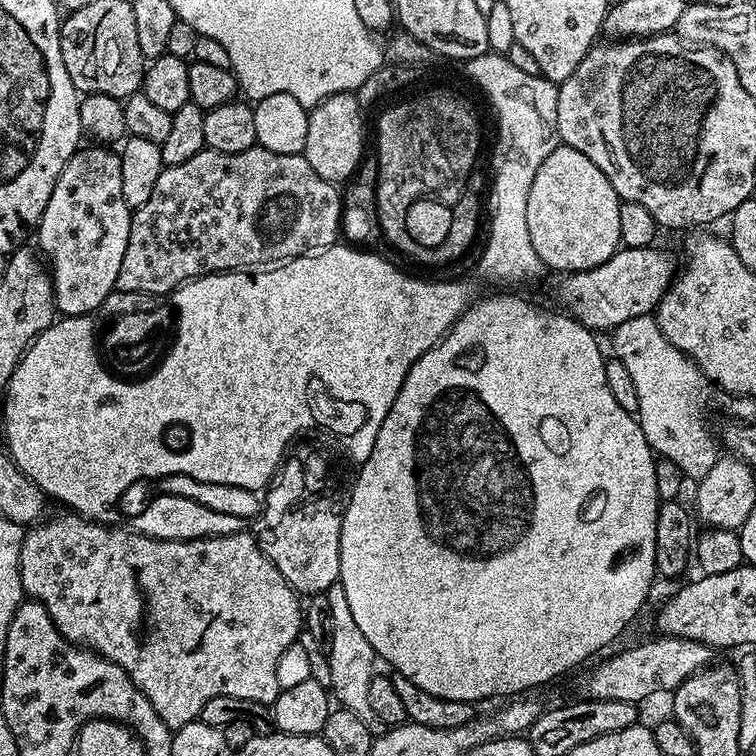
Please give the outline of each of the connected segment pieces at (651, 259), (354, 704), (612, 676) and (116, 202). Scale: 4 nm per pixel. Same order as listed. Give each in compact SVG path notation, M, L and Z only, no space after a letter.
M624 246L590 270L563 273L556 284L561 296L559 307L593 330L611 330L622 326L622 322L630 322L630 318L653 315L678 275L675 258L656 247Z
M339 582L331 584L326 593L330 598L330 618L334 622L334 630L330 634L330 650L326 654L328 660L328 680L331 695L341 708L350 710L350 714L358 714L362 722L372 732L373 737L383 736L386 726L374 709L370 706L370 682L377 675L378 657L375 650L366 642L362 629L354 623L354 614L350 614L350 605L346 603L346 590L342 590Z
M660 634L657 637L657 640L648 640L637 648L616 652L601 664L593 663L593 668L580 680L579 695L589 700L630 702L640 706L643 705L643 700L648 700L659 692L675 692L678 686L682 686L682 682L686 682L686 678L713 663L714 650L708 644L681 636Z
M87 146L81 147L66 162L54 190L50 194L50 202L46 202L46 210L42 214L38 227L34 232L34 240L40 243L39 251L43 259L50 265L52 274L52 285L56 295L56 310L61 317L65 316L87 316L95 313L101 306L105 298L111 293L117 291L118 270L122 270L122 257L126 255L126 242L130 242L130 226L132 225L133 209L128 207L126 198L122 196L122 162L119 155L108 146Z

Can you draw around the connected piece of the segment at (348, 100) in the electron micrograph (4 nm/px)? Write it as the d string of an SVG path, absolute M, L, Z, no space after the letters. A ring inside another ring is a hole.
M343 92L334 96L327 96L321 104L315 105L309 111L309 129L306 135L306 144L302 155L310 166L314 166L314 174L318 178L329 180L330 183L340 186L352 179L356 174L356 169L360 167L361 159L366 151L364 145L364 116L357 97L351 92Z

